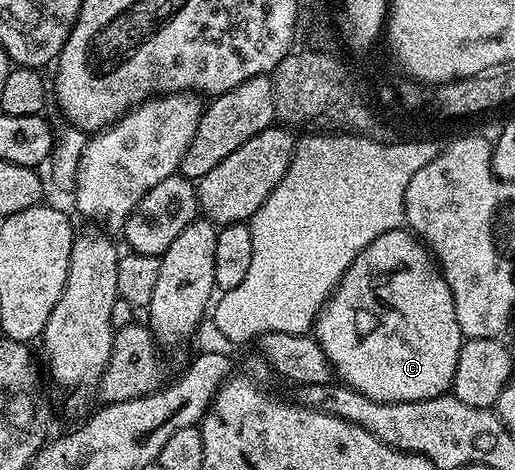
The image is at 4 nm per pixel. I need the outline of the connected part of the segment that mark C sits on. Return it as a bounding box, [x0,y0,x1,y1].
[315,228,461,403]

